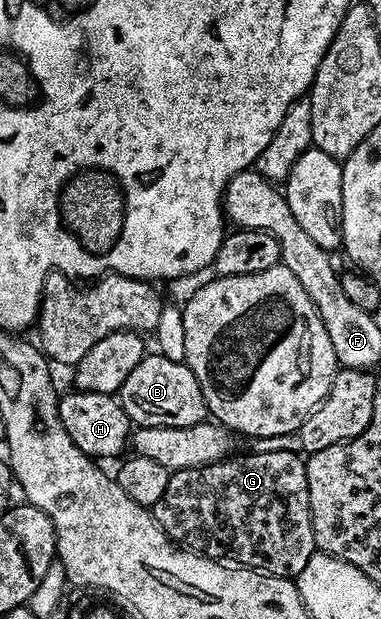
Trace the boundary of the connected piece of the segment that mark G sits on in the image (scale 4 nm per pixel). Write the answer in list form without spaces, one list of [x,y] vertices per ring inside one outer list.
[[[256,450],[251,453],[237,453],[214,464],[171,471],[162,500],[150,507],[152,518],[173,542],[183,544],[205,558],[227,560],[250,570],[295,579],[316,550],[305,459],[300,454],[285,450]]]

